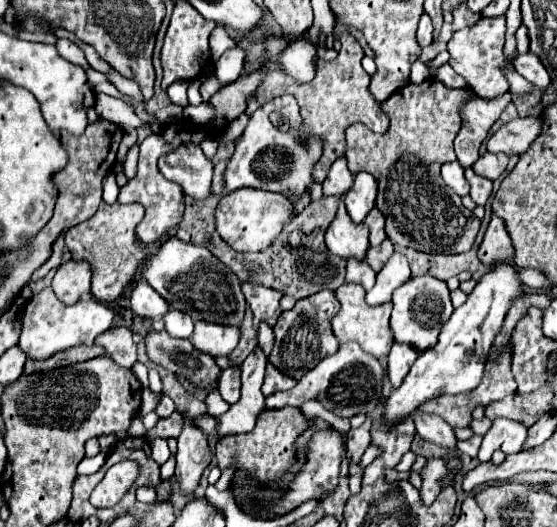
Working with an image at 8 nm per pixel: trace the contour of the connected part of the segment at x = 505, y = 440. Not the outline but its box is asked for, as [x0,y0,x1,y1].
[478,418,528,462]

